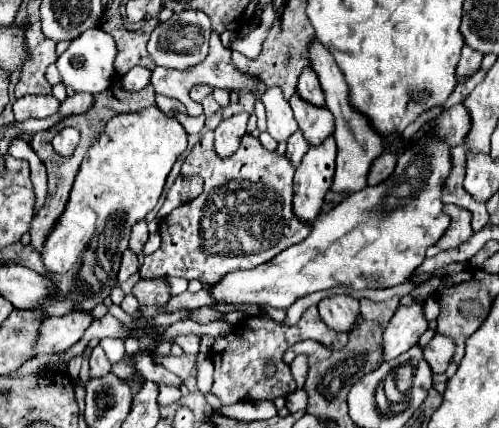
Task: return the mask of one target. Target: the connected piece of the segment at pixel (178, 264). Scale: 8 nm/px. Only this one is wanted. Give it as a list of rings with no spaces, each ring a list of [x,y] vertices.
[[[207,131],[191,149],[181,167],[181,175],[197,175],[203,179],[203,193],[171,211],[161,221],[161,247],[145,257],[143,271],[139,269],[139,275],[175,275],[185,279],[201,279],[205,285],[211,285],[217,283],[225,273],[253,269],[261,263],[267,263],[267,259],[273,259],[285,247],[303,241],[303,237],[309,235],[311,225],[293,213],[293,203],[283,203],[281,223],[275,227],[265,225],[257,213],[241,213],[239,209],[241,191],[237,193],[237,189],[241,183],[267,187],[267,183],[271,183],[271,175],[275,175],[275,179],[283,179],[283,191],[293,191],[293,173],[295,165],[285,155],[267,151],[261,141],[249,133],[243,135],[241,145],[233,155],[219,157],[213,147],[213,133]]]

